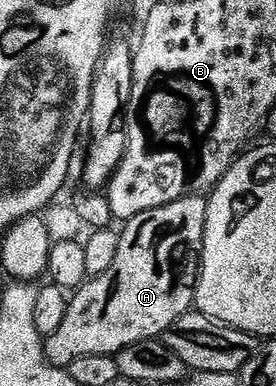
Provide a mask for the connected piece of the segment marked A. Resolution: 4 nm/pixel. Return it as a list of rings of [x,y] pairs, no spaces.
[[[197,195],[183,196],[177,202],[169,202],[165,206],[157,206],[153,210],[145,210],[141,214],[137,214],[132,220],[126,221],[119,232],[117,259],[113,262],[113,266],[109,266],[109,270],[105,270],[105,274],[88,279],[87,283],[70,297],[65,319],[62,320],[57,334],[48,336],[42,341],[43,352],[47,355],[47,363],[52,364],[55,368],[66,370],[70,364],[77,362],[77,358],[85,358],[85,354],[105,354],[106,356],[115,357],[118,352],[125,350],[125,346],[133,346],[133,342],[154,340],[162,337],[163,332],[169,330],[169,326],[173,326],[173,322],[177,322],[177,318],[181,318],[187,312],[192,311],[195,303],[195,286],[199,282],[199,266],[203,254],[206,217],[207,200],[202,195]]]

